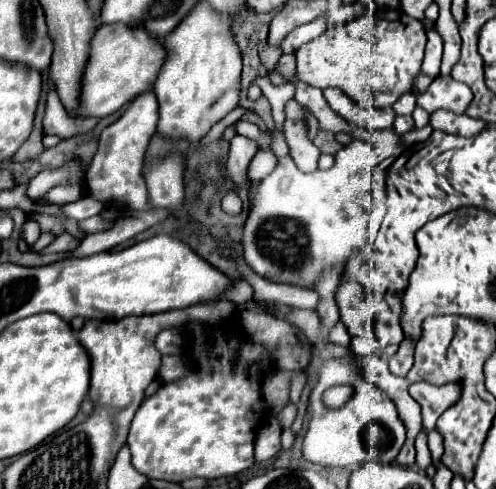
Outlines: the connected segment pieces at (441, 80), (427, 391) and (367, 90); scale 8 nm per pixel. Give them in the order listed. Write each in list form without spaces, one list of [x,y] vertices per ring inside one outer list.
[[[438,76],[436,80],[432,80],[428,90],[418,96],[418,104],[428,112],[446,108],[456,114],[462,114],[470,102],[472,90],[450,76]]]
[[[418,380],[414,384],[410,384],[410,396],[414,400],[418,400],[418,404],[422,406],[422,422],[426,426],[426,430],[430,432],[436,426],[438,416],[452,406],[462,394],[462,384],[460,382],[450,382],[444,386],[432,386],[424,380]]]
[[[376,10],[370,14],[364,14],[348,24],[328,28],[322,36],[314,38],[312,42],[304,44],[298,52],[298,64],[296,72],[298,76],[308,82],[310,86],[316,88],[328,88],[336,86],[340,88],[348,98],[352,98],[356,104],[368,108],[372,102],[374,108],[386,108],[392,106],[404,92],[410,92],[412,78],[418,74],[424,57],[425,46],[427,42],[426,31],[419,20],[400,12],[398,10]]]

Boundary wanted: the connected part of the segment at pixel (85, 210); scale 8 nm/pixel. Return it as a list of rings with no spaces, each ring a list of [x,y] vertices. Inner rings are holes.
[[[95,200],[95,205],[65,205],[63,212],[69,218],[74,218],[78,222],[98,215],[103,208],[103,203]]]

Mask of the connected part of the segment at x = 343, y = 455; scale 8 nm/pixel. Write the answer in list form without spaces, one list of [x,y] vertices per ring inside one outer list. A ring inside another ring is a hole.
[[[354,356],[332,358],[322,364],[318,376],[320,380],[308,400],[310,422],[302,444],[302,456],[320,466],[356,468],[366,462],[390,464],[406,442],[406,426],[400,420],[394,402],[364,378],[362,362]],[[336,384],[350,384],[354,388],[354,396],[342,408],[330,410],[322,404],[322,394]]]

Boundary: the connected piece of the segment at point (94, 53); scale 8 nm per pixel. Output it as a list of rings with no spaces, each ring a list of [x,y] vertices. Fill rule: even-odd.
[[[102,24],[90,42],[90,56],[80,80],[80,106],[76,108],[76,116],[110,116],[118,108],[128,104],[132,96],[138,96],[144,90],[152,88],[164,58],[164,48],[160,46],[162,44],[150,38],[144,28],[130,28],[124,24]]]

